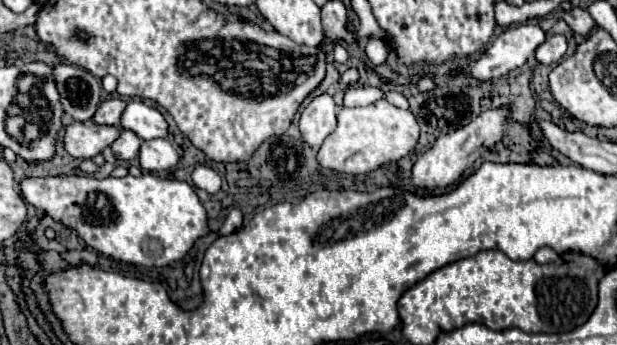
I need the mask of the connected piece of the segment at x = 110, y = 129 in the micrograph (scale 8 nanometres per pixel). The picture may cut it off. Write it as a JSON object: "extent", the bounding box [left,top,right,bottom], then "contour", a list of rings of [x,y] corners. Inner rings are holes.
{"extent":[64,122,118,158],"contour":[[[74,122],[64,128],[64,148],[74,158],[94,158],[118,138],[116,126],[98,126],[94,122]]]}

